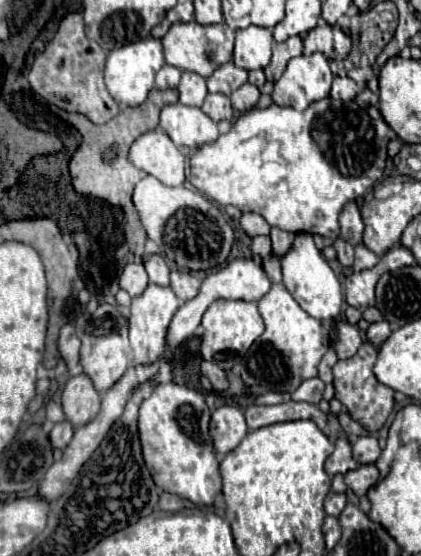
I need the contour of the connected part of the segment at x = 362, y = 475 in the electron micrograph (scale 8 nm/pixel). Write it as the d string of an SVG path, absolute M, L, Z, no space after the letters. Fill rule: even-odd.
M361 465L355 471L349 471L345 475L345 483L353 489L357 497L365 497L369 487L373 487L379 481L379 469L375 465Z

